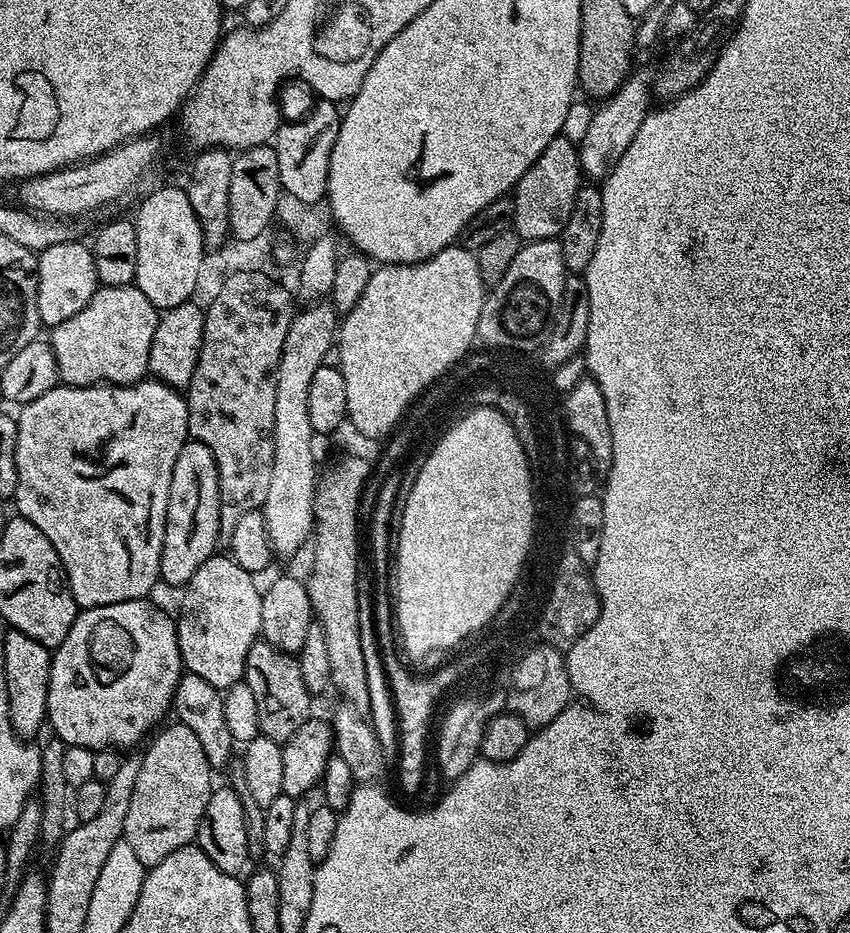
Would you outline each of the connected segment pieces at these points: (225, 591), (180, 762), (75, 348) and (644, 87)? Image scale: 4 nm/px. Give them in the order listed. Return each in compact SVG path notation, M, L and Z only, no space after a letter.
M214 554L190 578L180 600L180 616L175 617L180 657L185 669L210 686L221 690L241 683L246 670L250 646L260 636L262 626L262 588L256 585L257 577L242 570L231 555Z
M179 722L163 728L151 737L152 745L140 756L140 769L138 778L134 778L134 795L130 798L123 835L123 840L130 850L134 850L138 862L142 862L145 869L162 862L162 858L170 858L174 850L195 841L202 814L206 814L206 802L210 802L214 787L214 769L194 730Z
M132 284L97 287L90 302L86 302L86 306L82 306L74 318L66 318L66 322L51 329L50 343L58 362L60 380L70 388L89 388L92 384L137 384L145 379L149 375L150 346L160 317L161 313L150 302L150 298L146 298L146 294Z
M642 68L635 69L626 77L623 84L599 108L595 109L590 126L577 152L579 154L581 173L592 182L604 179L609 169L616 164L618 158L626 152L626 148L634 140L634 136L641 129L642 122L651 111L650 100L654 98L655 73Z

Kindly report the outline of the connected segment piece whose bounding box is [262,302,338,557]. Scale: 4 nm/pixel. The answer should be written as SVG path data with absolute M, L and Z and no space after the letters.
M312 302L301 307L286 330L286 342L282 342L282 358L276 371L274 390L274 471L270 473L270 491L263 506L264 521L268 531L268 541L277 557L292 556L304 543L309 543L314 532L314 509L316 506L316 448L312 445L314 433L310 426L310 382L314 373L324 367L322 357L338 336L338 313L331 303Z

